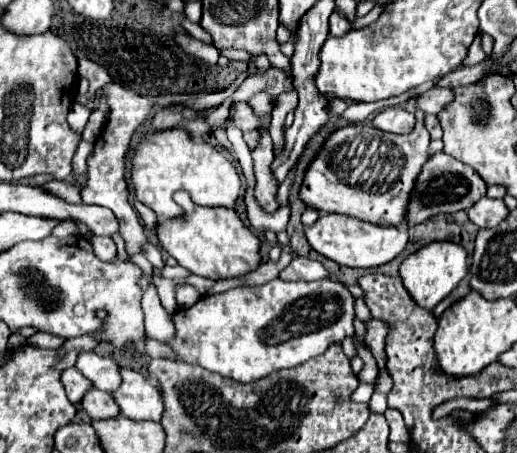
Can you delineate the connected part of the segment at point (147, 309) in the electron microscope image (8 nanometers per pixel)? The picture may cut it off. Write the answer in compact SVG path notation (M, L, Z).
M150 284L150 288L142 296L142 310L144 310L144 318L146 318L146 334L148 336L152 336L160 342L174 336L174 332L172 332L174 326L170 322L170 314L162 308L154 284Z

